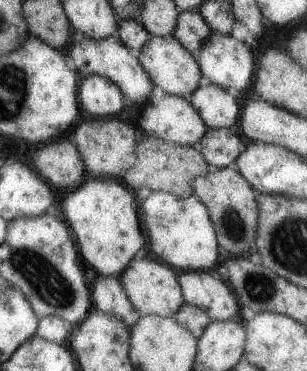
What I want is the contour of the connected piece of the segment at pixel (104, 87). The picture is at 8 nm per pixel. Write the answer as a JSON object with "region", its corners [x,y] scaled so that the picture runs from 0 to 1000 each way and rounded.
{"region":[[[339,205],[270,210],[254,237],[254,264],[267,296],[313,318],[378,315],[410,291],[391,237]]]}

